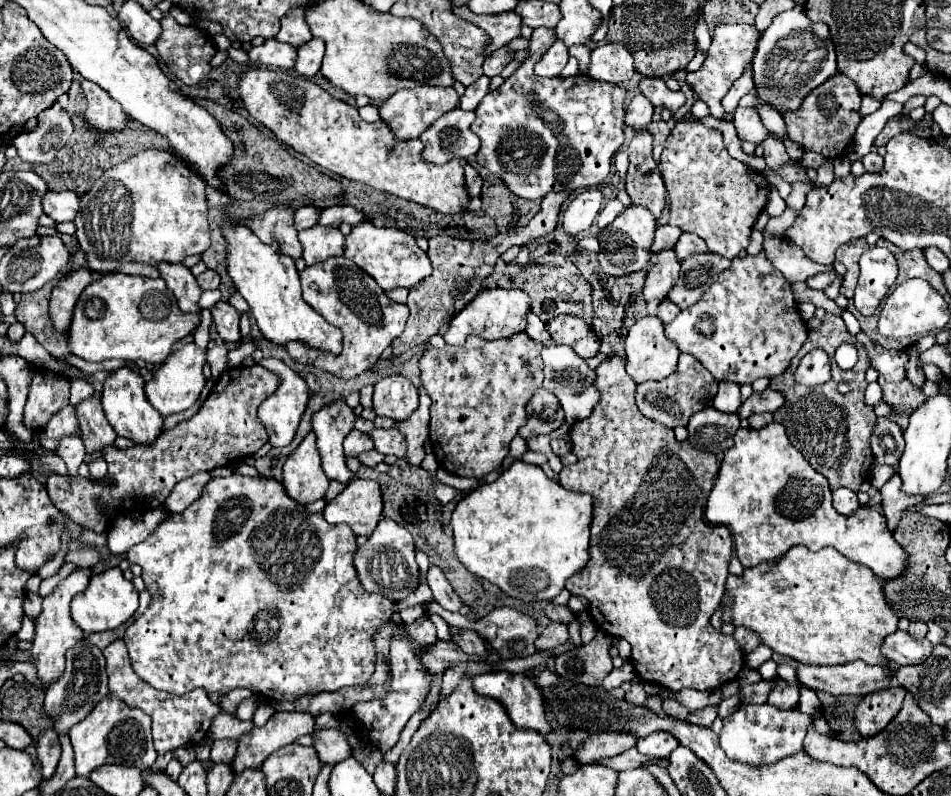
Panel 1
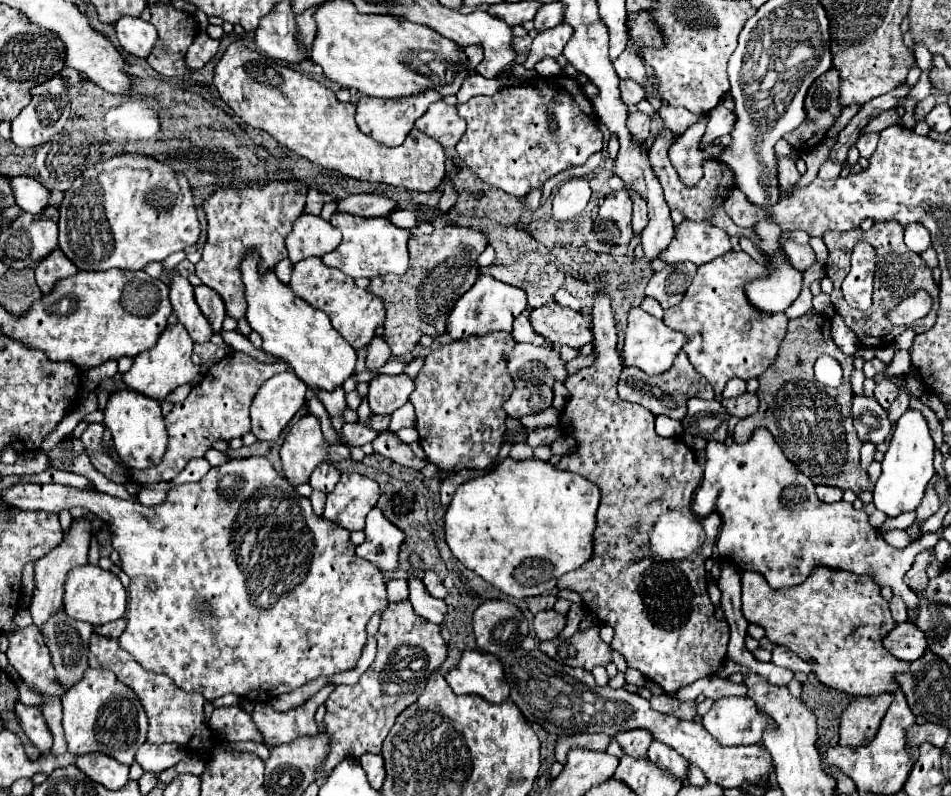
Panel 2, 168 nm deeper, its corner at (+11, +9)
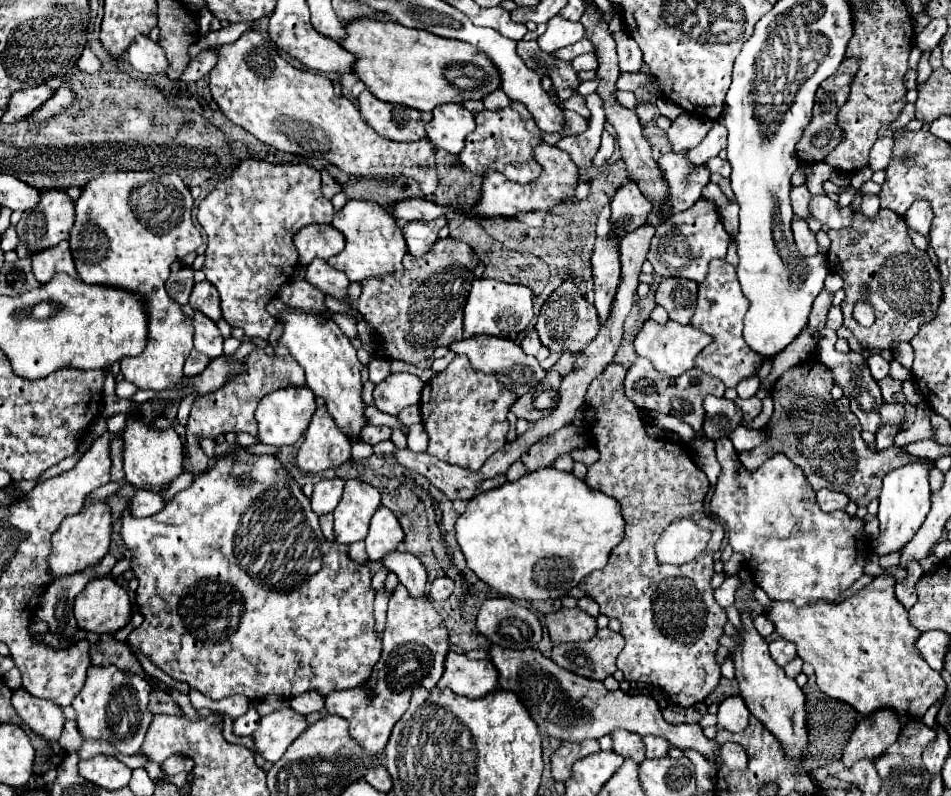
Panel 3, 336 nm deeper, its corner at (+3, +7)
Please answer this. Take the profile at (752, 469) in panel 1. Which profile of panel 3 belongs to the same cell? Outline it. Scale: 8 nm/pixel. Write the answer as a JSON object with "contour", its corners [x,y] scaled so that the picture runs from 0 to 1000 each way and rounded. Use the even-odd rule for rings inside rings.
{"contour":[[[753,552],[753,574],[759,584],[755,609],[747,627],[747,642],[766,660],[766,675],[772,692],[780,695],[784,712],[793,720],[797,737],[805,742],[812,755],[833,755],[835,760],[850,760],[858,755],[877,755],[890,742],[900,727],[906,725],[909,705],[915,695],[913,677],[909,675],[909,655],[894,649],[887,642],[866,644],[856,632],[856,617],[843,597],[841,587],[835,587],[826,572],[814,572],[795,594],[787,594],[774,577],[772,559],[768,552]]]}

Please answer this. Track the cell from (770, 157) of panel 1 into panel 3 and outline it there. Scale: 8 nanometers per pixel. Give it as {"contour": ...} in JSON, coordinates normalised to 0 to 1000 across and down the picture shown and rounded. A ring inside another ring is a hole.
{"contour":[[[841,232],[841,235],[835,235],[833,242],[831,242],[831,255],[833,255],[833,263],[835,263],[835,270],[839,275],[850,275],[852,273],[852,263],[850,263],[850,255],[852,255],[852,240]]]}

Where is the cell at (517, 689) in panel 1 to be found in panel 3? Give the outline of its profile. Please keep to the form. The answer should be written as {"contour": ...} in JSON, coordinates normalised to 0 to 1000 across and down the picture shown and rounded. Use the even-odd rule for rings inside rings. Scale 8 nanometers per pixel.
{"contour":[[[471,818],[467,828],[467,848],[458,861],[465,866],[471,863],[492,878],[503,878],[524,863],[524,843],[513,828],[496,830],[490,823]]]}

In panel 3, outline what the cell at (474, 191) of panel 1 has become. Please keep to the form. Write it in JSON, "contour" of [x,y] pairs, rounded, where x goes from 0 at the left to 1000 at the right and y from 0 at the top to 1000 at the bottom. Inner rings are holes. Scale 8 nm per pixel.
{"contour":[[[456,275],[452,280],[444,280],[444,278],[435,278],[435,280],[421,280],[421,288],[427,298],[427,308],[429,308],[429,318],[435,323],[446,320],[448,315],[452,315],[452,310],[461,303],[461,290],[463,285],[469,283],[469,275]]]}

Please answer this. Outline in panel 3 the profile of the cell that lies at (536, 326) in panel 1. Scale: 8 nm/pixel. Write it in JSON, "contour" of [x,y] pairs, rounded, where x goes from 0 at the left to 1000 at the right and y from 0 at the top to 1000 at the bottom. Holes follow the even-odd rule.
{"contour":[[[557,416],[557,418],[551,423],[551,428],[549,428],[547,433],[549,433],[549,438],[551,438],[553,446],[566,448],[566,454],[570,454],[578,446],[578,441],[576,441],[574,436],[570,436],[570,431],[568,431],[564,416]]]}

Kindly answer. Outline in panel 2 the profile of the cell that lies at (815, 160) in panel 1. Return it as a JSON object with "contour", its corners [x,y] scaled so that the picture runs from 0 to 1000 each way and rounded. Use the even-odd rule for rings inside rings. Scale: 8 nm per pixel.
{"contour":[[[974,90],[968,93],[965,104],[958,112],[958,114],[964,114],[964,126],[966,127],[978,119],[978,113],[979,106]]]}

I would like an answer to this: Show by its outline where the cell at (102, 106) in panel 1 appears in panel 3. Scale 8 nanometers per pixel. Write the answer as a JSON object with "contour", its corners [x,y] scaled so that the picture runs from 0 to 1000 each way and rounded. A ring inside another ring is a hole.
{"contour":[[[48,107],[22,112],[17,114],[11,122],[11,134],[6,137],[2,155],[17,155],[23,152],[27,144],[32,144],[34,139],[38,139],[44,129],[48,129],[55,122],[55,112]]]}

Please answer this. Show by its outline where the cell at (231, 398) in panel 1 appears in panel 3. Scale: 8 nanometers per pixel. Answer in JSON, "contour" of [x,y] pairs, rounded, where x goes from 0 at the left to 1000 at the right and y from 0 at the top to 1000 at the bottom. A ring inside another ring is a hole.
{"contour":[[[269,438],[265,446],[261,446],[259,454],[259,466],[240,479],[231,491],[225,491],[217,499],[208,499],[202,509],[200,524],[198,524],[198,536],[196,536],[196,546],[198,546],[198,567],[200,572],[193,577],[193,589],[202,592],[204,597],[210,597],[212,592],[219,589],[219,574],[212,569],[212,564],[208,562],[206,549],[208,546],[217,546],[221,552],[227,552],[227,546],[236,546],[242,541],[257,541],[263,546],[271,546],[271,534],[267,526],[267,516],[269,509],[273,506],[273,501],[290,489],[297,486],[318,486],[322,484],[322,476],[318,471],[318,461],[313,461],[311,451],[307,446],[301,448],[282,448],[278,443],[278,438]]]}

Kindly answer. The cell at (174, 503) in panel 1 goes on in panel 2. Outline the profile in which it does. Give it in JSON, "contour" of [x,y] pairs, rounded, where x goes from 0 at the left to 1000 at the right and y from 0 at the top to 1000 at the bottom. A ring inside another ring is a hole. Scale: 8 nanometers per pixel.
{"contour":[[[170,604],[170,607],[162,607],[162,609],[151,609],[147,617],[145,617],[145,627],[149,634],[154,637],[162,637],[162,634],[168,634],[170,629],[175,629],[175,622],[177,617],[181,614],[183,609],[179,604]]]}

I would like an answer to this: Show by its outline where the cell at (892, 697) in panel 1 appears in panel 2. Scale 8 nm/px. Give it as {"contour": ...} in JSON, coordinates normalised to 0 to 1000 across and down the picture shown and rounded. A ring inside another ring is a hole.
{"contour":[[[936,871],[923,876],[900,876],[883,901],[883,933],[896,938],[915,933],[936,883]]]}

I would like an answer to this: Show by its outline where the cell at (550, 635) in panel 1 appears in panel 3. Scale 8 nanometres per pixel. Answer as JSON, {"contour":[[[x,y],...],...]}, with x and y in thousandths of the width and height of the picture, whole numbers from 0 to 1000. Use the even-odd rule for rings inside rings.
{"contour":[[[591,763],[589,768],[574,773],[574,788],[583,810],[597,805],[620,805],[629,793],[627,778],[623,778],[608,763]]]}

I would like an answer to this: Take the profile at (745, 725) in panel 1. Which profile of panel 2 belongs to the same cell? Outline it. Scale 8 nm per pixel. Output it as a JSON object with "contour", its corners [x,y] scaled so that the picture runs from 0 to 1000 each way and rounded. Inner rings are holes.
{"contour":[[[759,876],[738,901],[742,918],[757,936],[793,936],[803,918],[814,916],[814,903],[801,896],[789,876]]]}

